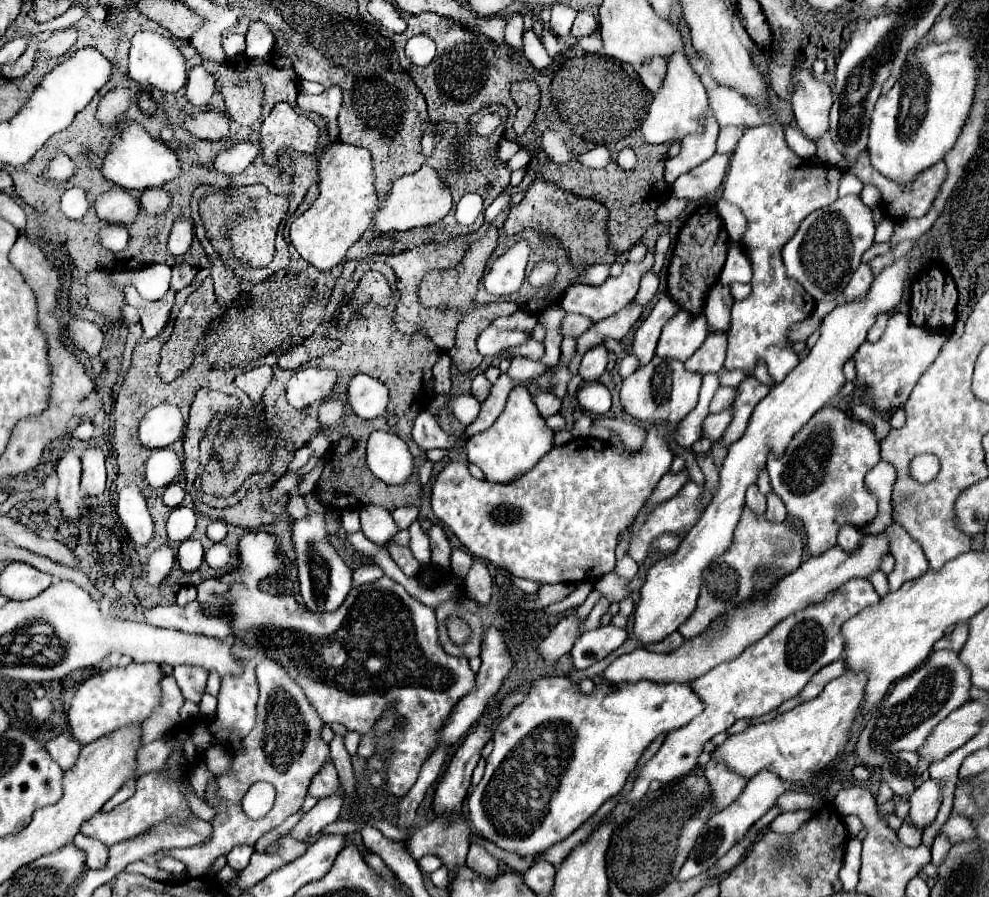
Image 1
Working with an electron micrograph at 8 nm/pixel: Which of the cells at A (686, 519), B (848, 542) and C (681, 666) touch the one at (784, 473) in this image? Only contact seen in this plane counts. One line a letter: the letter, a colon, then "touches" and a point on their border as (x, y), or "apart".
A: apart
B: touches (843, 525)
C: touches (823, 551)

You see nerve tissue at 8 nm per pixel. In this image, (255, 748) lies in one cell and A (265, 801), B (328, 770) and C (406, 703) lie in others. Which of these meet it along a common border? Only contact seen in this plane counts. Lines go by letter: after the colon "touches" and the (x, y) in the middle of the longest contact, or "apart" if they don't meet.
A: touches (244, 796)
B: touches (314, 775)
C: touches (298, 685)

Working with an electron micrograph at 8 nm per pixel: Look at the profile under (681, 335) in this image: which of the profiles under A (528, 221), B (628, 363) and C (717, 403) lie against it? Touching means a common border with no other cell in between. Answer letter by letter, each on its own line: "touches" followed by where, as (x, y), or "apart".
A: apart
B: apart
C: apart

